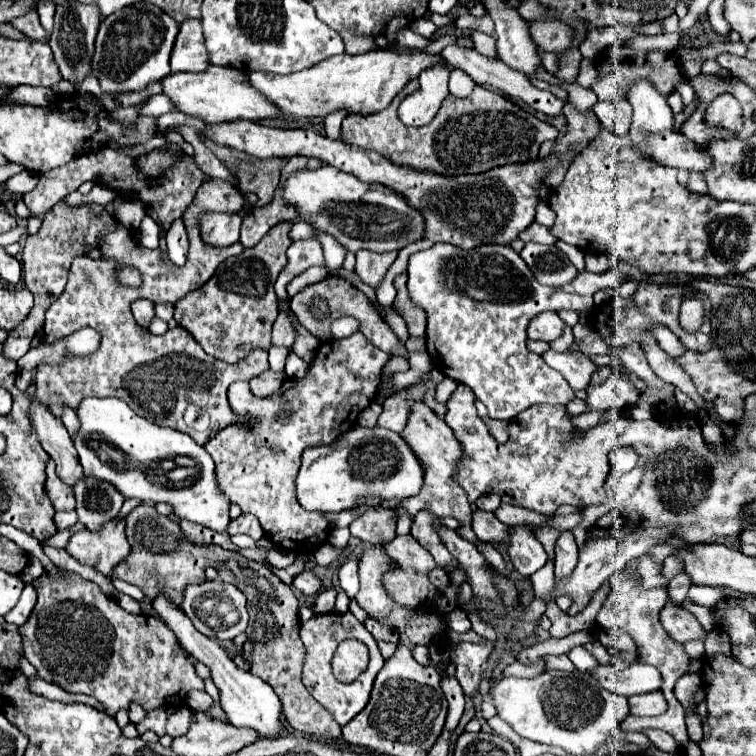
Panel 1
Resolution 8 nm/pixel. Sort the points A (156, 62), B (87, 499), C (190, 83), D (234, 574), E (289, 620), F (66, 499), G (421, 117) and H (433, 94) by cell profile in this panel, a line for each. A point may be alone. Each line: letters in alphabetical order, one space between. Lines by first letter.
A
B
C
D E
F
G H

